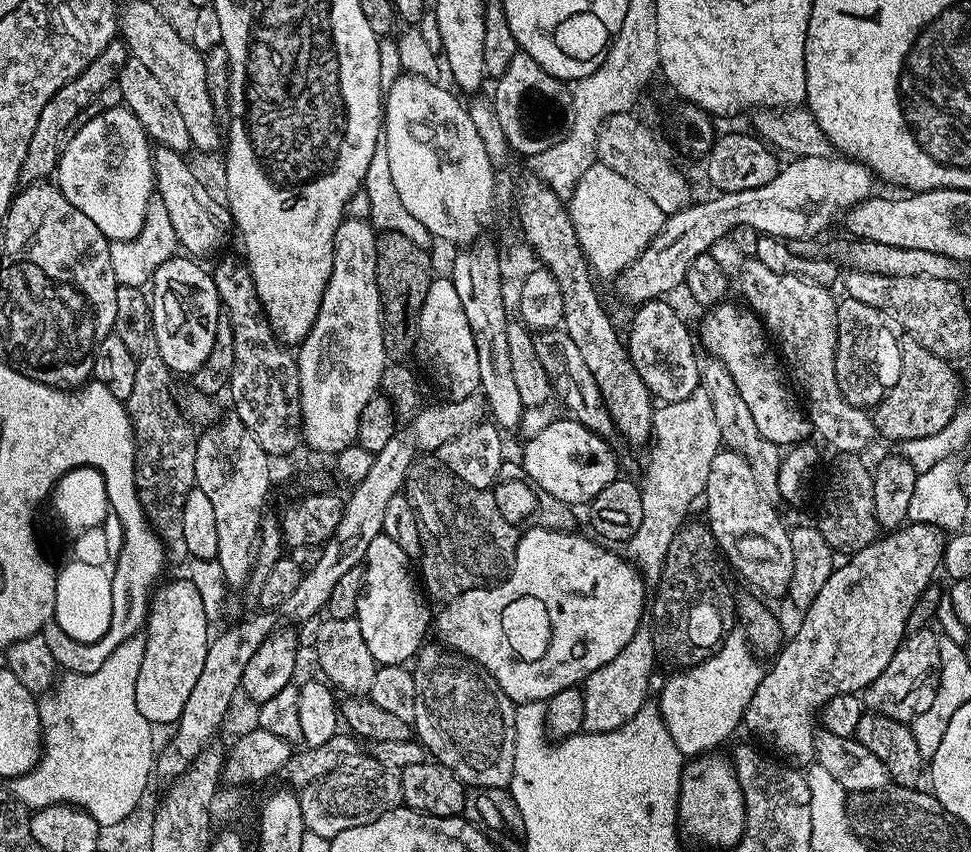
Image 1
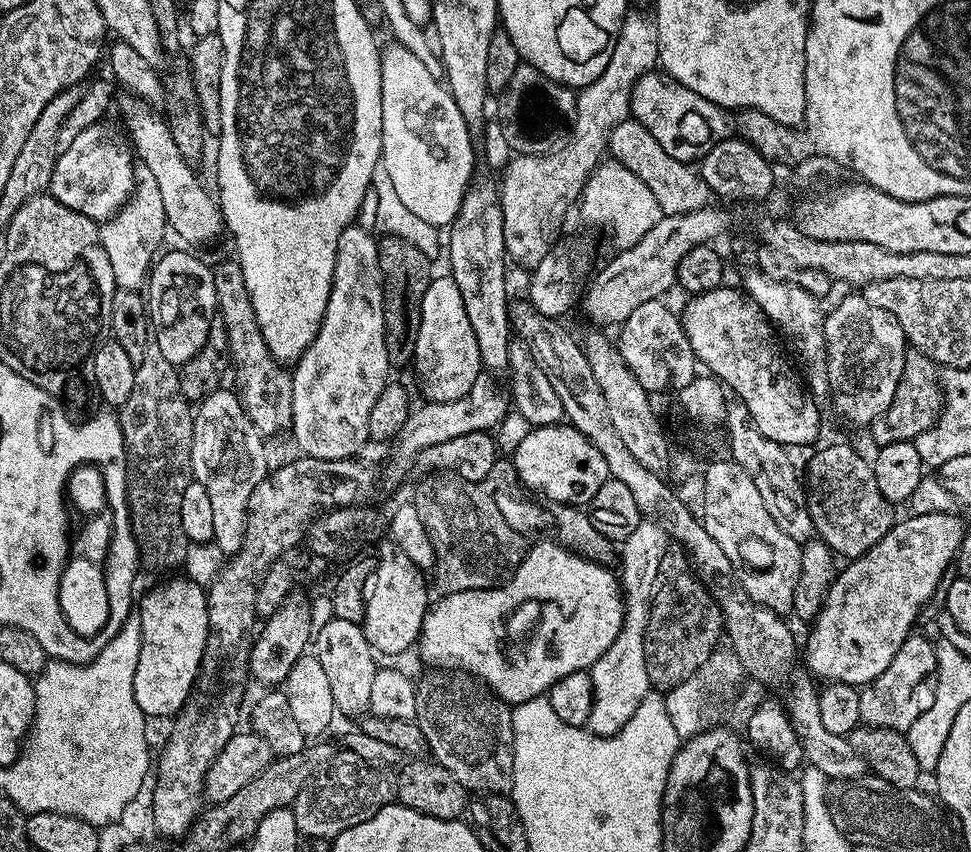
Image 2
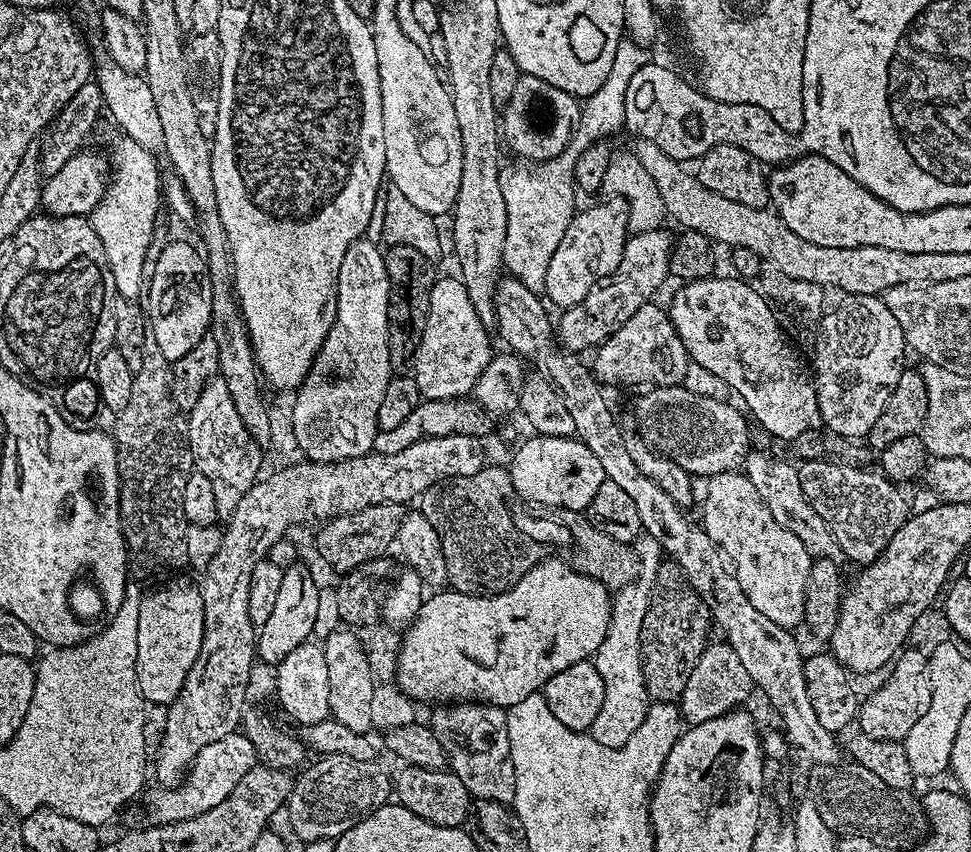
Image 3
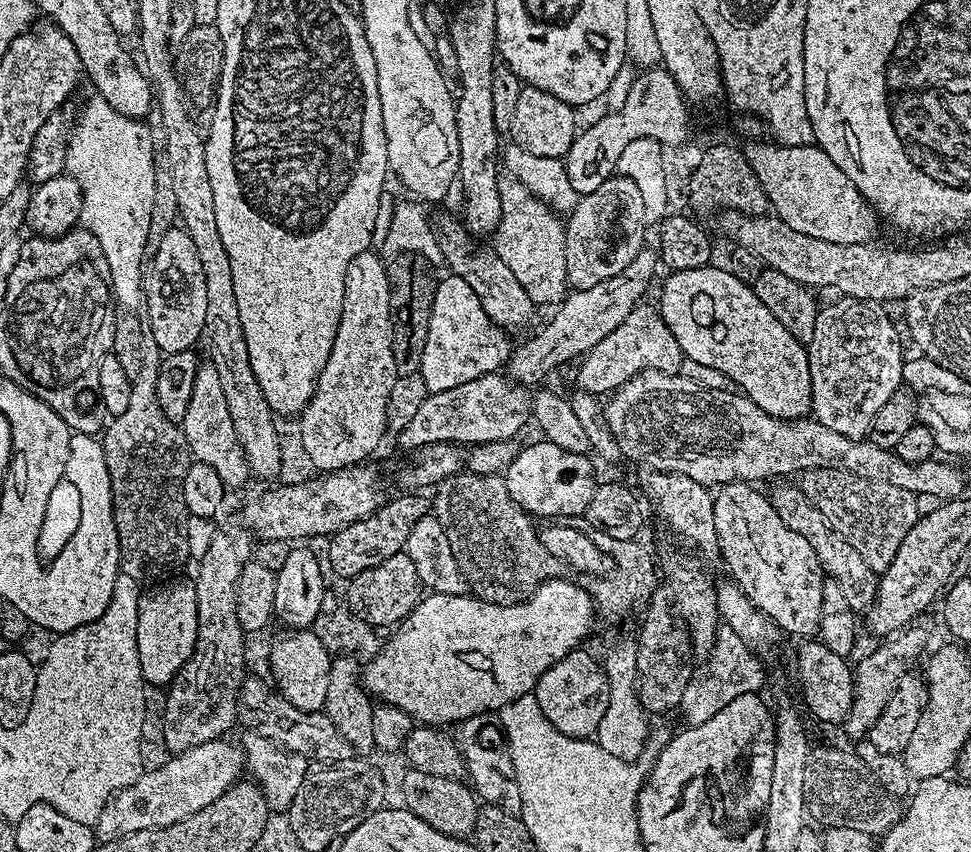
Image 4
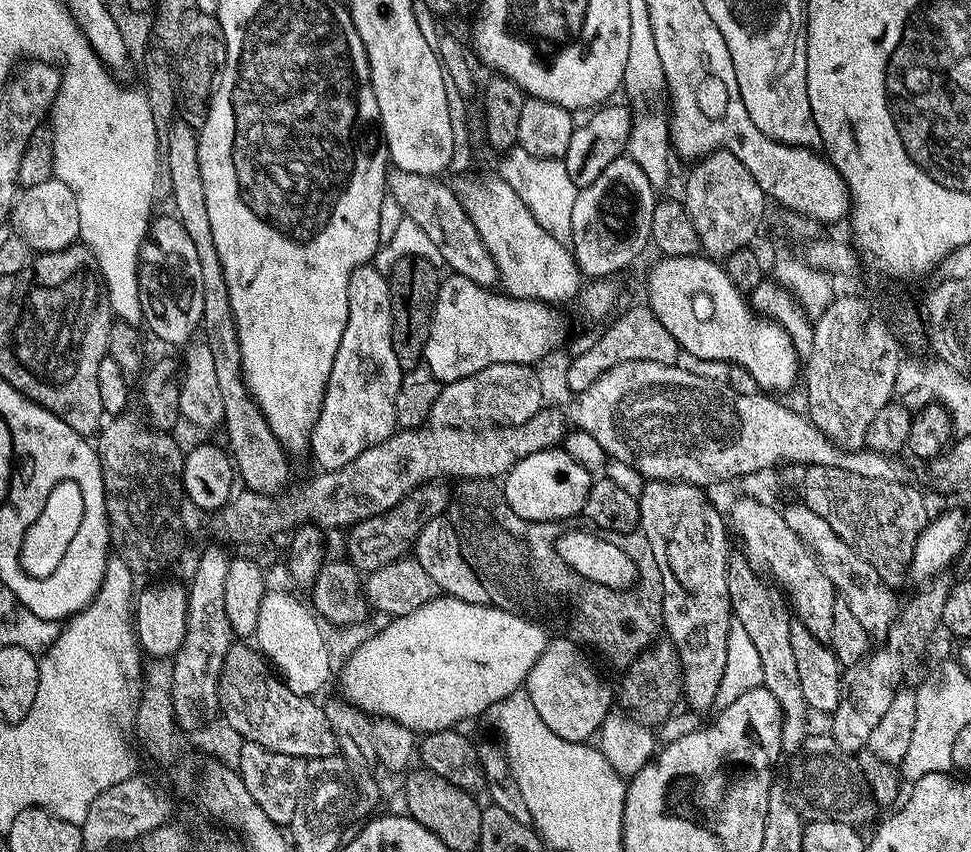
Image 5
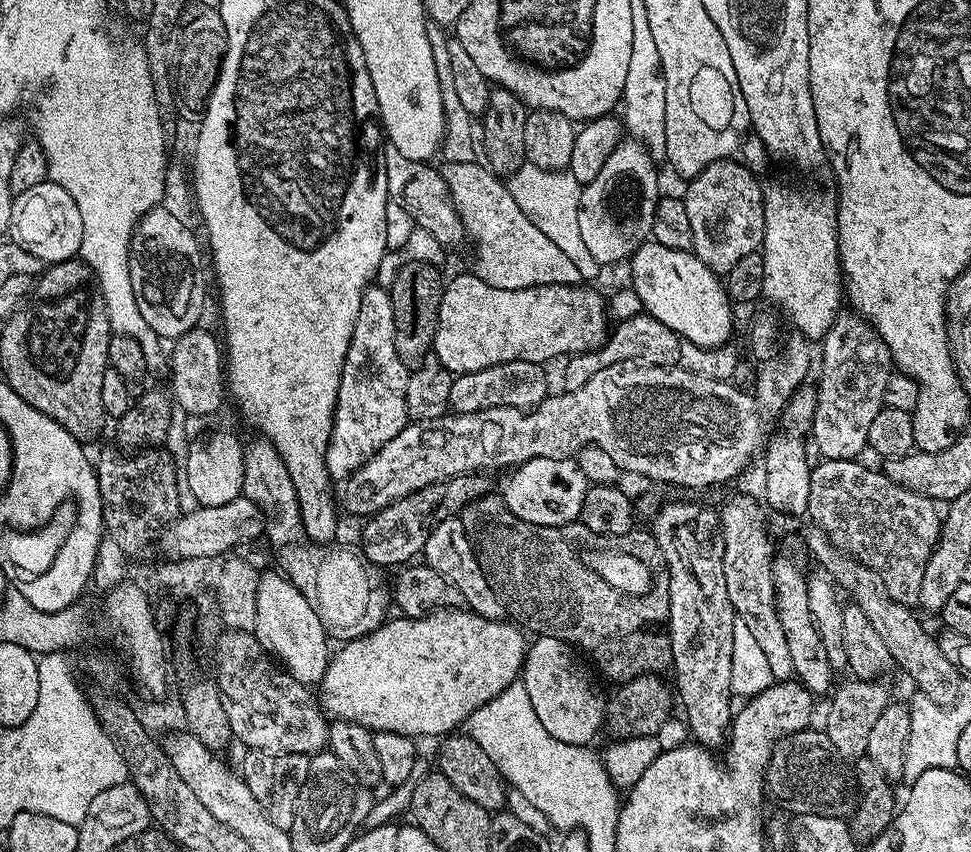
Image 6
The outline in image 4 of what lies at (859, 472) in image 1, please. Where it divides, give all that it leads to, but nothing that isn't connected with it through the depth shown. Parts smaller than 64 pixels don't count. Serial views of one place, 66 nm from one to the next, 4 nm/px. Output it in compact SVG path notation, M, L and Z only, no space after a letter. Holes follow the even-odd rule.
M806 470L799 473L798 487L806 494L808 501L828 519L833 530L842 534L842 538L862 554L867 565L877 574L887 570L902 540L921 517L915 505L917 496L910 490L901 490L899 486L890 486L886 482L870 482L842 470Z

